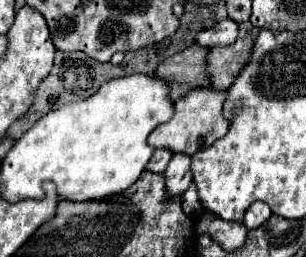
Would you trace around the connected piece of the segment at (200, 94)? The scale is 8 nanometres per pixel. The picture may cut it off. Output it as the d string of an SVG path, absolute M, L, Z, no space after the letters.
M194 89L188 91L184 97L180 97L174 103L174 115L168 123L158 125L148 141L154 149L170 149L172 153L184 153L192 155L208 145L212 145L216 139L226 135L228 131L228 121L222 115L222 105L226 101L226 91L216 91L216 89Z

